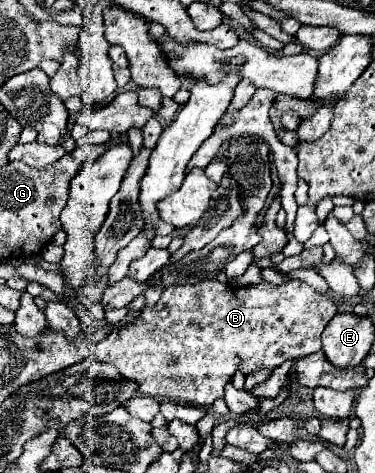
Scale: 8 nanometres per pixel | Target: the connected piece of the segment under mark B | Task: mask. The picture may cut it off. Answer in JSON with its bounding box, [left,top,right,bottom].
[96,279,336,407]

